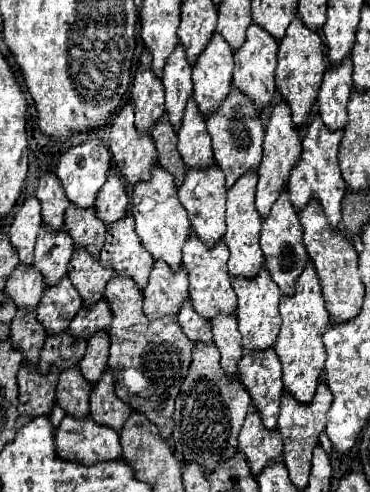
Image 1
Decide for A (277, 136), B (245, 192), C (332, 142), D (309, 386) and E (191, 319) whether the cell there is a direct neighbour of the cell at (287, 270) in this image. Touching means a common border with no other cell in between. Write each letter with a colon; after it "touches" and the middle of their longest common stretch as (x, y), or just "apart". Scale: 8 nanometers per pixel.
A: touches (274, 202)
B: touches (259, 243)
C: touches (289, 198)
D: touches (295, 280)
E: apart

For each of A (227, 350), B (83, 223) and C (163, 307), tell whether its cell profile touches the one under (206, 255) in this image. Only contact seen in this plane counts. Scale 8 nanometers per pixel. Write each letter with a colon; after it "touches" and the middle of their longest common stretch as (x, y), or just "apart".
A: touches (223, 312)
B: apart
C: touches (188, 278)

